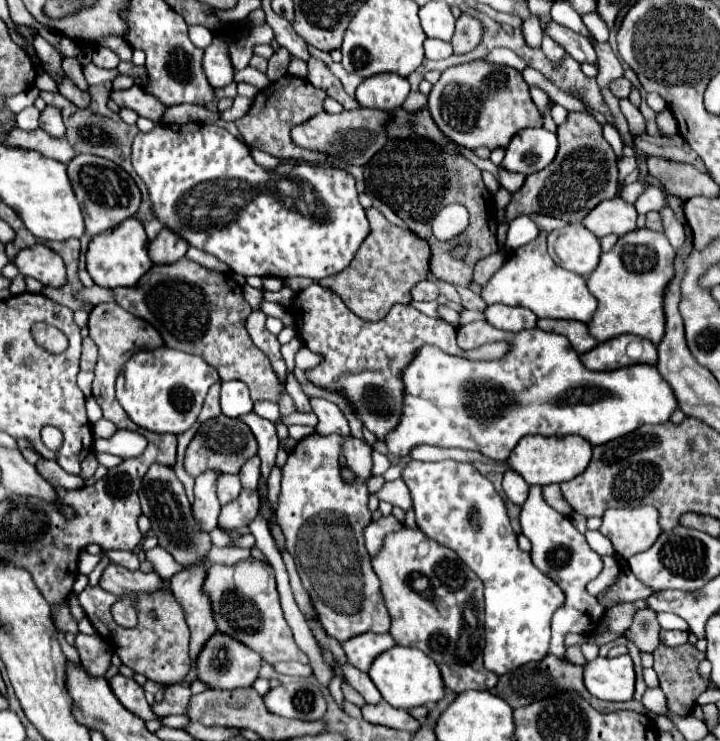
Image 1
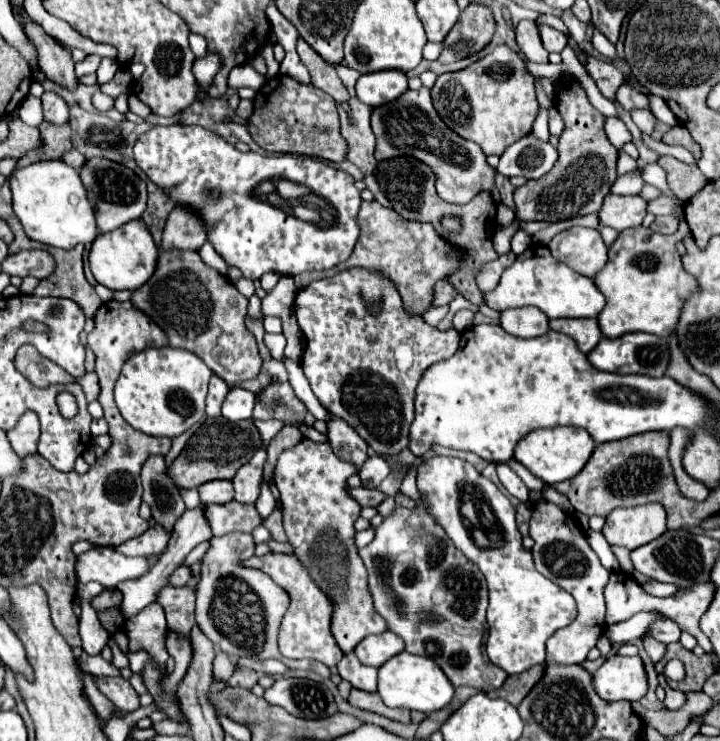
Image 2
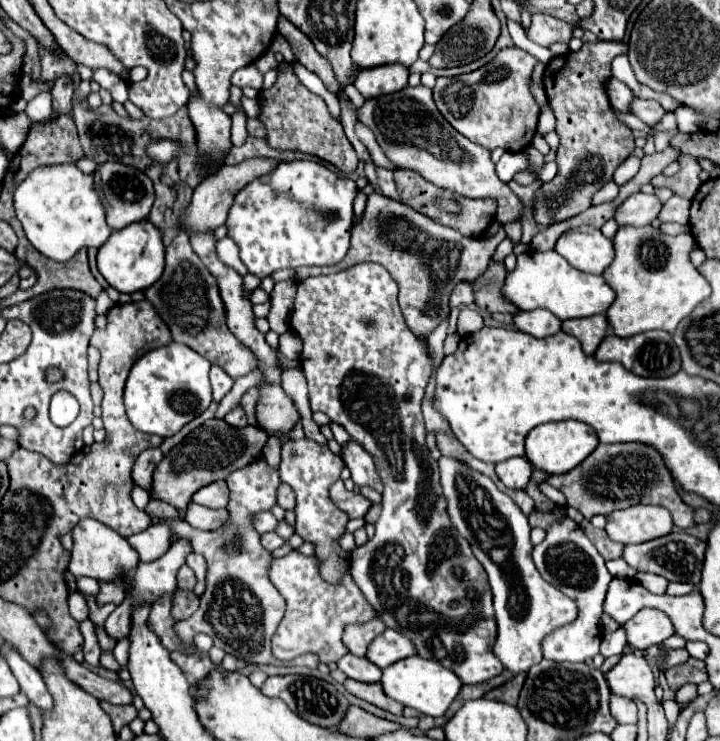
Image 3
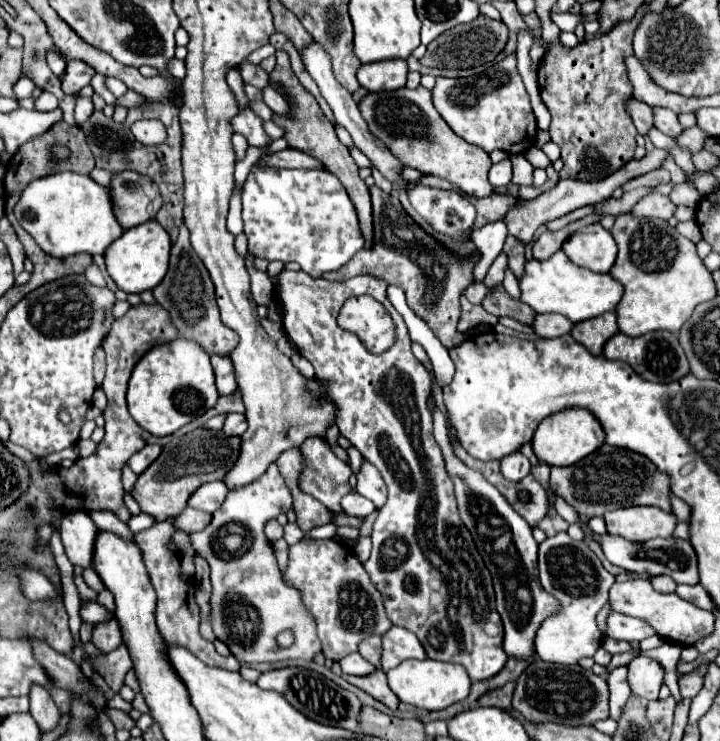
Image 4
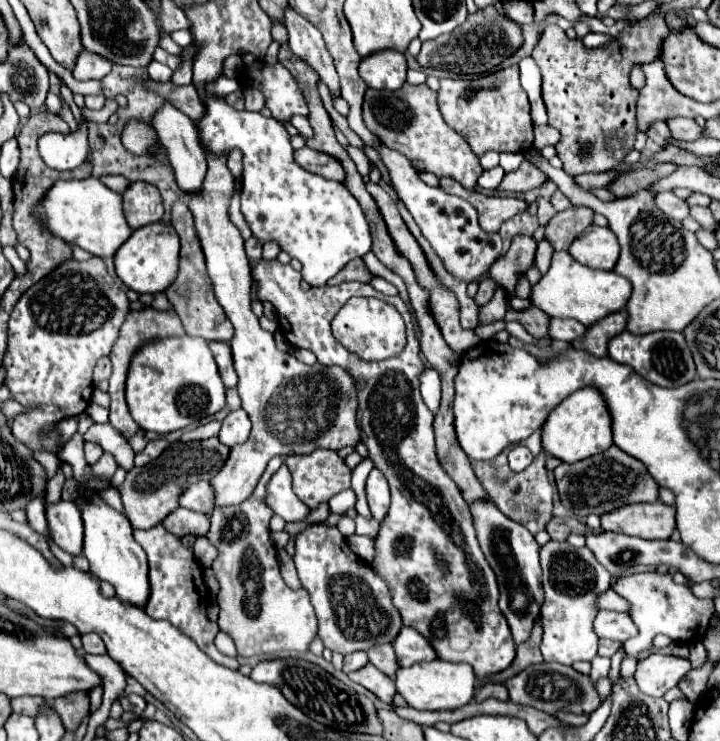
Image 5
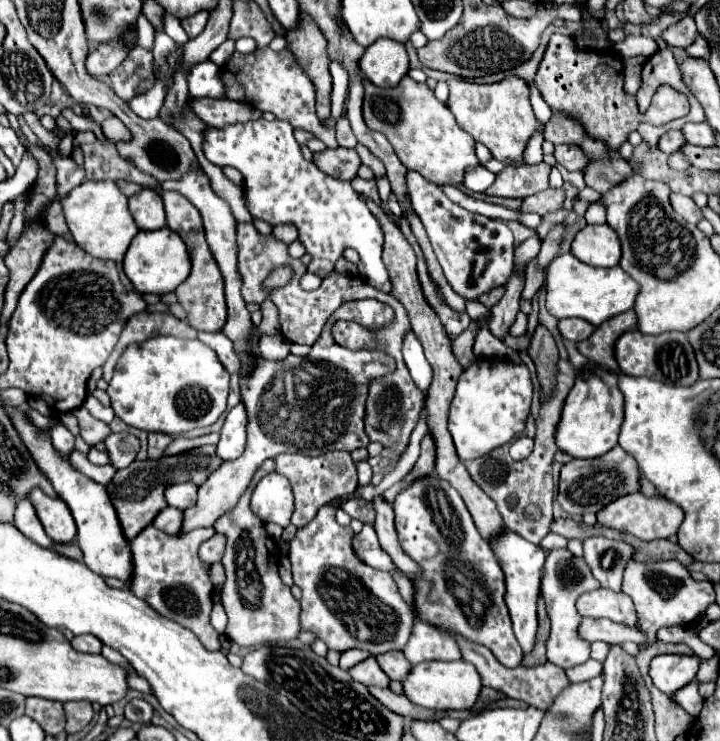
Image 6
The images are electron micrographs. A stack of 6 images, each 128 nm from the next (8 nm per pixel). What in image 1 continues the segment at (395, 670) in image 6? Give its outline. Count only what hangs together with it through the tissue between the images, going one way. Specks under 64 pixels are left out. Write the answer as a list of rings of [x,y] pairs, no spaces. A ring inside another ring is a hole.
[[[312,434],[302,438],[290,450],[288,460],[282,468],[282,492],[278,496],[276,524],[280,526],[286,538],[286,550],[296,562],[302,586],[312,598],[322,628],[326,630],[328,636],[336,638],[338,642],[364,632],[384,634],[390,630],[390,614],[380,592],[378,576],[370,564],[370,554],[366,552],[364,546],[364,528],[372,522],[372,512],[368,508],[370,492],[366,486],[370,478],[372,478],[372,448],[364,440],[338,434],[328,434],[328,436]],[[340,456],[344,456],[348,468],[352,468],[352,472],[358,474],[358,482],[344,484],[340,480]]]

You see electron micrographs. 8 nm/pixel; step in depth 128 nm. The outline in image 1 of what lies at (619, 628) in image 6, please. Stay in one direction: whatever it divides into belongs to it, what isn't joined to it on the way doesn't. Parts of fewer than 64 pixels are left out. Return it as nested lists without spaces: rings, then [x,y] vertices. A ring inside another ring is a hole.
[[[662,630],[660,632],[660,642],[668,648],[678,648],[680,644],[688,642],[688,632],[682,630]]]

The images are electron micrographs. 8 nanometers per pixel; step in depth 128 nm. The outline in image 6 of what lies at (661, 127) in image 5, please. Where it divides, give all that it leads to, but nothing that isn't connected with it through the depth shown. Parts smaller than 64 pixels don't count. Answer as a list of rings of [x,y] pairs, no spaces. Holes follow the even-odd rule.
[[[668,130],[660,140],[658,140],[658,148],[664,152],[664,154],[672,154],[676,150],[680,150],[682,146],[686,144],[684,136],[680,130]]]

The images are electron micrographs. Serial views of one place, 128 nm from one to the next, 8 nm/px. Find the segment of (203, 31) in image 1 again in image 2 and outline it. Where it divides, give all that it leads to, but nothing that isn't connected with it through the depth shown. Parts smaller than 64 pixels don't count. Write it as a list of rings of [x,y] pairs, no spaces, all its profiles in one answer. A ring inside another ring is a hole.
[[[190,34],[190,48],[196,54],[196,58],[202,58],[206,54],[206,40],[198,34]]]

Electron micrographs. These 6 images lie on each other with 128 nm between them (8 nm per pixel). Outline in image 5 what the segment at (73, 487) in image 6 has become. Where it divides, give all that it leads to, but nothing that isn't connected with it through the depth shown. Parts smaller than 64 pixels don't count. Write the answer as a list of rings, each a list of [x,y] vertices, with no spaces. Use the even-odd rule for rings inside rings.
[[[98,494],[88,496],[82,508],[84,520],[84,556],[90,562],[90,572],[98,580],[106,580],[116,588],[116,598],[124,604],[144,608],[148,604],[150,584],[148,584],[148,558],[142,546],[132,536],[130,520],[102,502]]]

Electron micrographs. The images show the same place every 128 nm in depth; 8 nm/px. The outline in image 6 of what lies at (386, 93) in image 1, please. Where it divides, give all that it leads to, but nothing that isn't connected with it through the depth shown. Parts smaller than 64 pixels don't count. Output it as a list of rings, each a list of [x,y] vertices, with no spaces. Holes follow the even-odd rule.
[[[376,40],[360,58],[362,74],[378,88],[396,88],[408,72],[408,54],[394,40]]]

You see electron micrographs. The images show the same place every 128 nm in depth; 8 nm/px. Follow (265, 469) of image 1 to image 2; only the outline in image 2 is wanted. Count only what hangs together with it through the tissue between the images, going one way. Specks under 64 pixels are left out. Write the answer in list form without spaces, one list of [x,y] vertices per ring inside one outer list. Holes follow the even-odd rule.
[[[272,418],[272,420],[252,420],[252,422],[254,422],[254,426],[258,428],[264,446],[268,446],[270,440],[272,440],[272,438],[282,430],[282,426],[284,426],[282,420],[274,420],[274,418]],[[262,480],[262,486],[260,486],[260,496],[258,496],[258,500],[256,500],[256,510],[258,510],[258,514],[262,516],[262,518],[268,518],[270,516],[270,512],[274,510],[274,506],[276,506],[276,502],[274,502],[274,496],[272,496],[272,492],[270,492],[270,488],[268,488],[268,482],[266,480]]]

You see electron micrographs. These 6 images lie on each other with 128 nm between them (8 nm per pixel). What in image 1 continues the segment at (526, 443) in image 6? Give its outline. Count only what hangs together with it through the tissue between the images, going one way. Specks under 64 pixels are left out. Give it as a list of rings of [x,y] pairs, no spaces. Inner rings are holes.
[[[506,470],[504,474],[504,482],[502,482],[502,488],[508,496],[508,500],[512,500],[516,506],[522,506],[528,498],[528,484],[522,480],[520,474],[512,472],[512,470]]]

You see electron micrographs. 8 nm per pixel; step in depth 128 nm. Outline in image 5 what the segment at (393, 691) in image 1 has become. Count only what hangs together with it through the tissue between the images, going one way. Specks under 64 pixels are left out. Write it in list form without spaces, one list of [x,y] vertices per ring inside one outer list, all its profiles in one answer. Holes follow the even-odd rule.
[[[436,658],[432,662],[420,662],[408,668],[400,668],[394,676],[394,684],[396,684],[396,690],[408,702],[408,706],[416,710],[454,710],[472,700],[476,676],[470,664],[464,664],[464,662],[454,664],[454,662],[444,662]]]

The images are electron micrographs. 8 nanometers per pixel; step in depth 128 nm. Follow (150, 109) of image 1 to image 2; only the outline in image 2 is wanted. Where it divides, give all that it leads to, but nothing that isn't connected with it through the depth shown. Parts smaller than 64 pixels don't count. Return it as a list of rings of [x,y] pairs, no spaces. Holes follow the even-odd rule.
[[[130,94],[128,96],[128,104],[130,104],[130,110],[134,112],[134,114],[138,114],[140,118],[146,118],[146,116],[150,116],[152,114],[152,110],[142,102],[142,100],[136,100],[138,96],[134,96],[134,94]]]

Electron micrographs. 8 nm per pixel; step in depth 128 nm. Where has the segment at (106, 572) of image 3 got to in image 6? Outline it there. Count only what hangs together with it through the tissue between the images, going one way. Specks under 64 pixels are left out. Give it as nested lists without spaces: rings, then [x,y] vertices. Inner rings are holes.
[[[34,488],[28,496],[28,500],[34,504],[36,514],[46,530],[46,534],[56,544],[72,544],[76,540],[78,528],[74,524],[74,516],[68,508],[68,504],[60,498],[46,496],[40,488]]]

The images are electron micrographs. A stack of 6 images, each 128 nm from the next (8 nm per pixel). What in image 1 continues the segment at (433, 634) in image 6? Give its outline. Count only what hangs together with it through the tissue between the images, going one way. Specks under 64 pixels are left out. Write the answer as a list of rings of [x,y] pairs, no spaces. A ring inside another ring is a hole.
[[[360,634],[354,638],[348,638],[342,644],[344,654],[348,656],[348,664],[356,666],[358,670],[366,672],[372,664],[372,660],[380,654],[386,652],[388,648],[396,646],[390,634]]]

